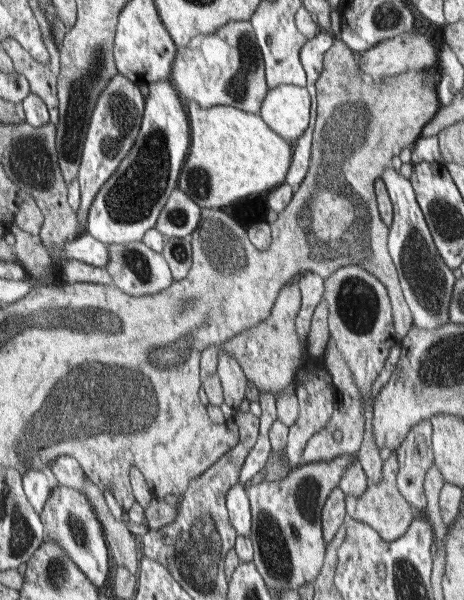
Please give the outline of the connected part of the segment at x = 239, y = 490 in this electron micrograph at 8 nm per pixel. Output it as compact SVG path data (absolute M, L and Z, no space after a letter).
M236 483L226 495L226 506L229 519L238 535L248 536L251 534L252 515L247 486Z

